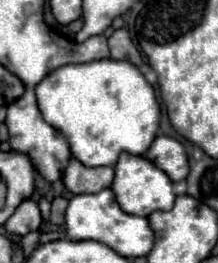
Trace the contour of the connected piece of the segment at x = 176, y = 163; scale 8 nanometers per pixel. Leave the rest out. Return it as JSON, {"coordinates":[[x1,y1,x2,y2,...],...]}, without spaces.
{"coordinates":[[160,135,154,139,150,149,146,151,148,161,160,167,172,181,182,181,188,175,188,157,180,141,168,135]]}

